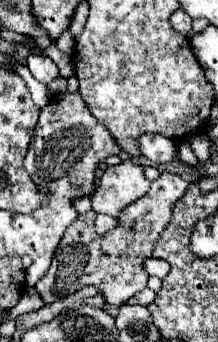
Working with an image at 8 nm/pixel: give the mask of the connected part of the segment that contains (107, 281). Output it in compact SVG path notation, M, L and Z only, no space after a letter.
M163 171L153 183L147 195L139 197L135 203L127 205L119 217L115 229L105 235L95 231L95 215L85 213L79 215L65 231L61 239L61 247L57 247L57 255L53 255L53 263L43 279L37 281L35 291L43 299L45 305L55 303L57 299L75 293L83 287L97 287L105 297L105 309L119 307L121 303L129 301L135 293L147 287L147 271L143 269L143 259L151 257L153 245L159 233L165 229L171 207L181 195L187 191L189 183L183 181L179 175Z

